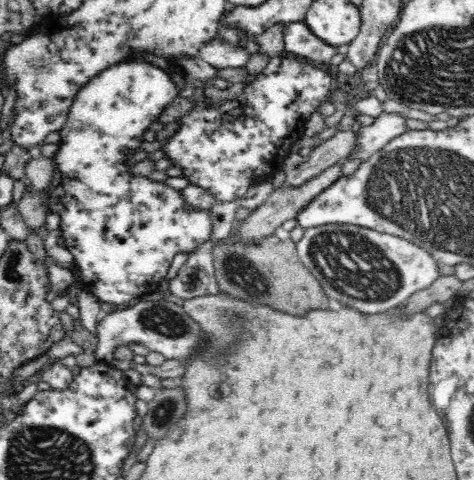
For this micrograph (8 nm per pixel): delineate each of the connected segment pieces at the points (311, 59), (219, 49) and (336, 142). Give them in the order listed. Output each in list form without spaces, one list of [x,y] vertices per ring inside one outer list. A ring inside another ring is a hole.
[[[303,21],[283,24],[281,31],[286,54],[299,60],[315,66],[327,65],[337,52],[338,48],[332,48],[316,38]]]
[[[217,36],[200,48],[199,56],[204,62],[219,69],[245,66],[249,58],[246,48],[232,48],[227,44],[221,44]]]
[[[340,132],[336,133],[335,136],[327,140],[318,148],[315,148],[310,156],[300,156],[300,154],[292,154],[286,158],[283,171],[285,174],[283,188],[298,188],[298,186],[302,186],[302,184],[306,184],[308,180],[312,180],[312,178],[316,178],[318,174],[322,174],[322,171],[328,170],[332,166],[336,166],[340,161],[344,160],[352,150],[354,150],[354,139],[355,136],[353,132]]]

